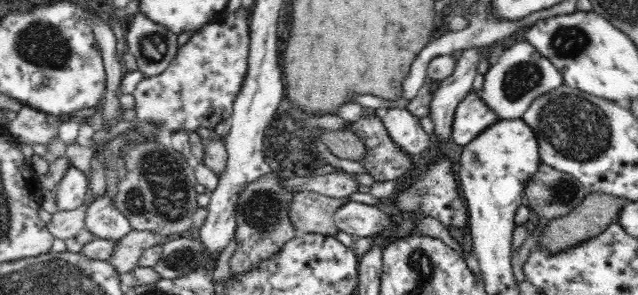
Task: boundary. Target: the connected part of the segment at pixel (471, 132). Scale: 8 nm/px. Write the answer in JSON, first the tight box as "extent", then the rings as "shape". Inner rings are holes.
{"extent":[452,91,497,145],"shape":[[[473,91],[457,106],[452,125],[453,141],[457,145],[467,145],[497,120],[497,114]]]}

